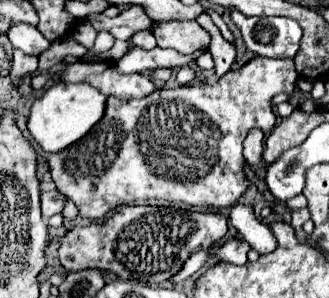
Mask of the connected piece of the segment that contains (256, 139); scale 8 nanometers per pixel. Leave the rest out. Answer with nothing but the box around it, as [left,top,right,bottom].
[244,128,268,168]

